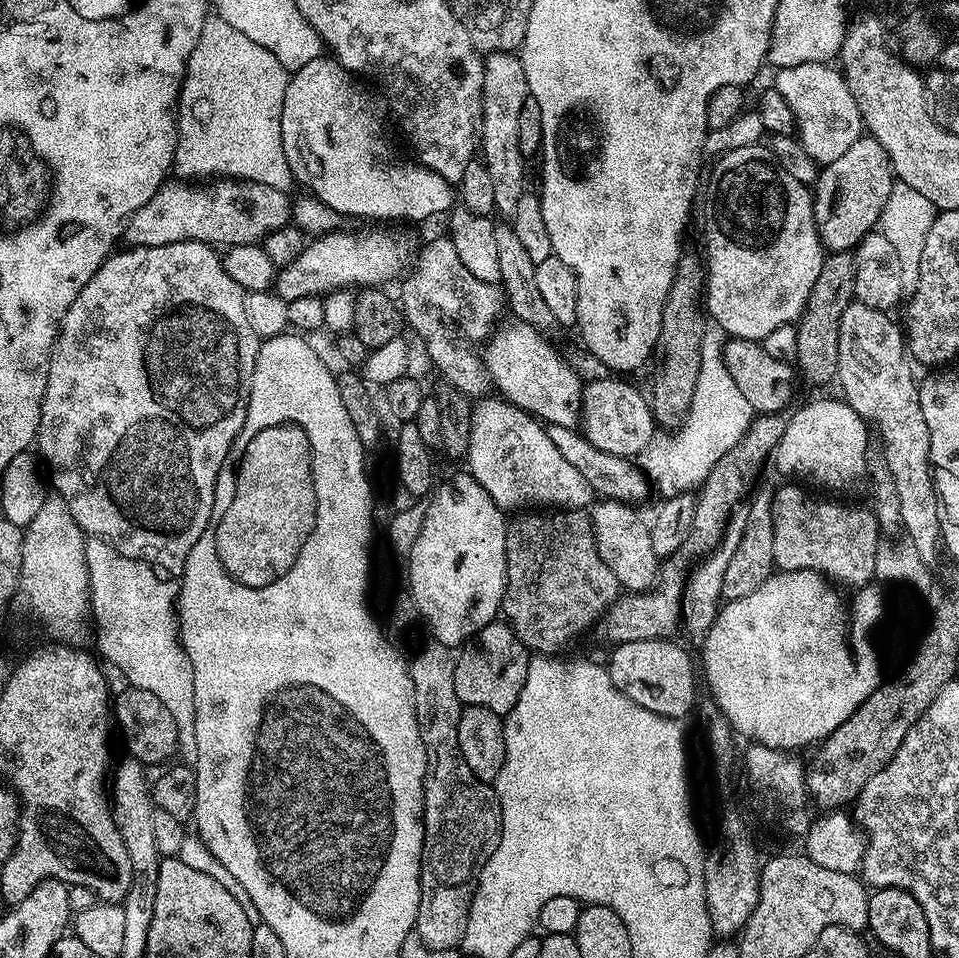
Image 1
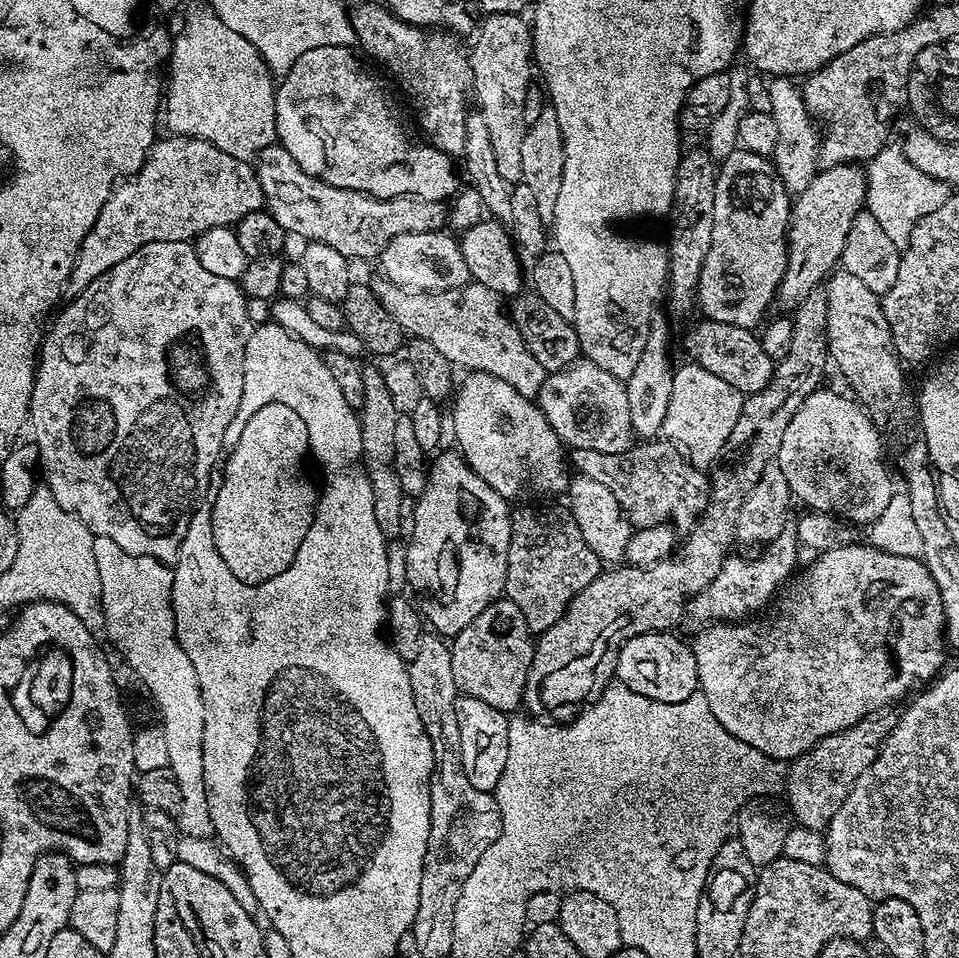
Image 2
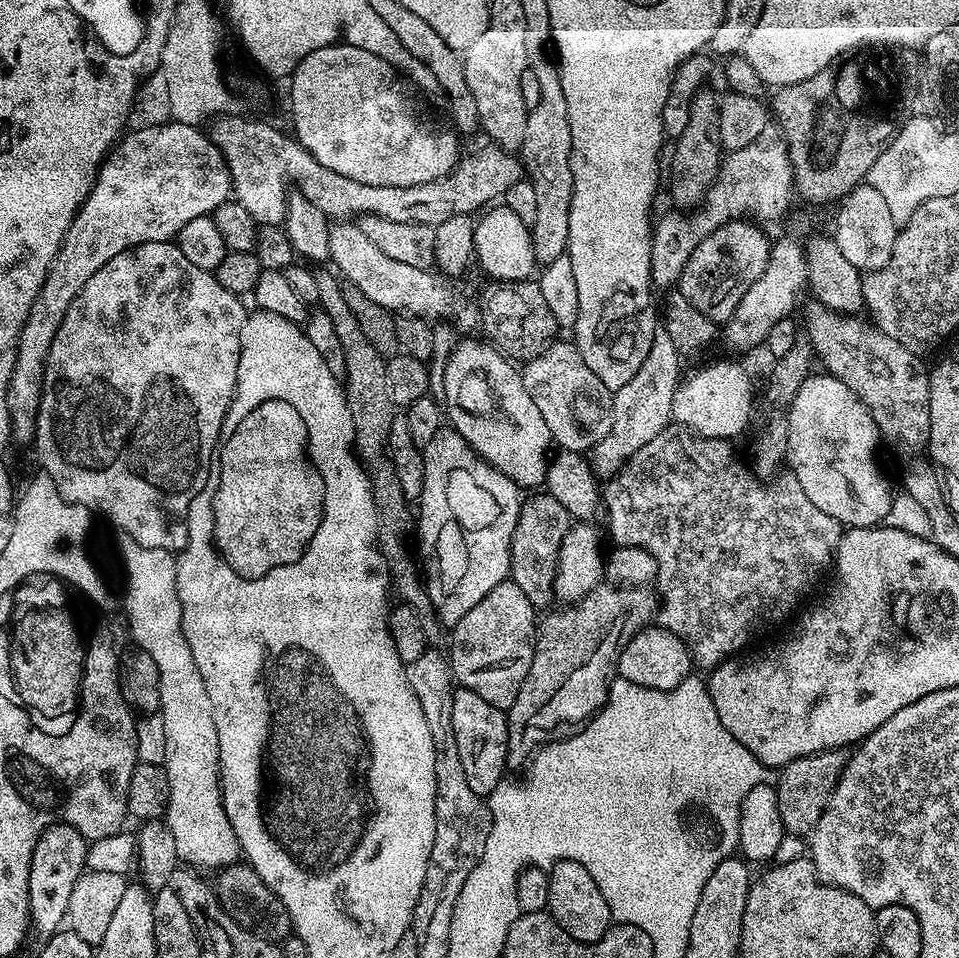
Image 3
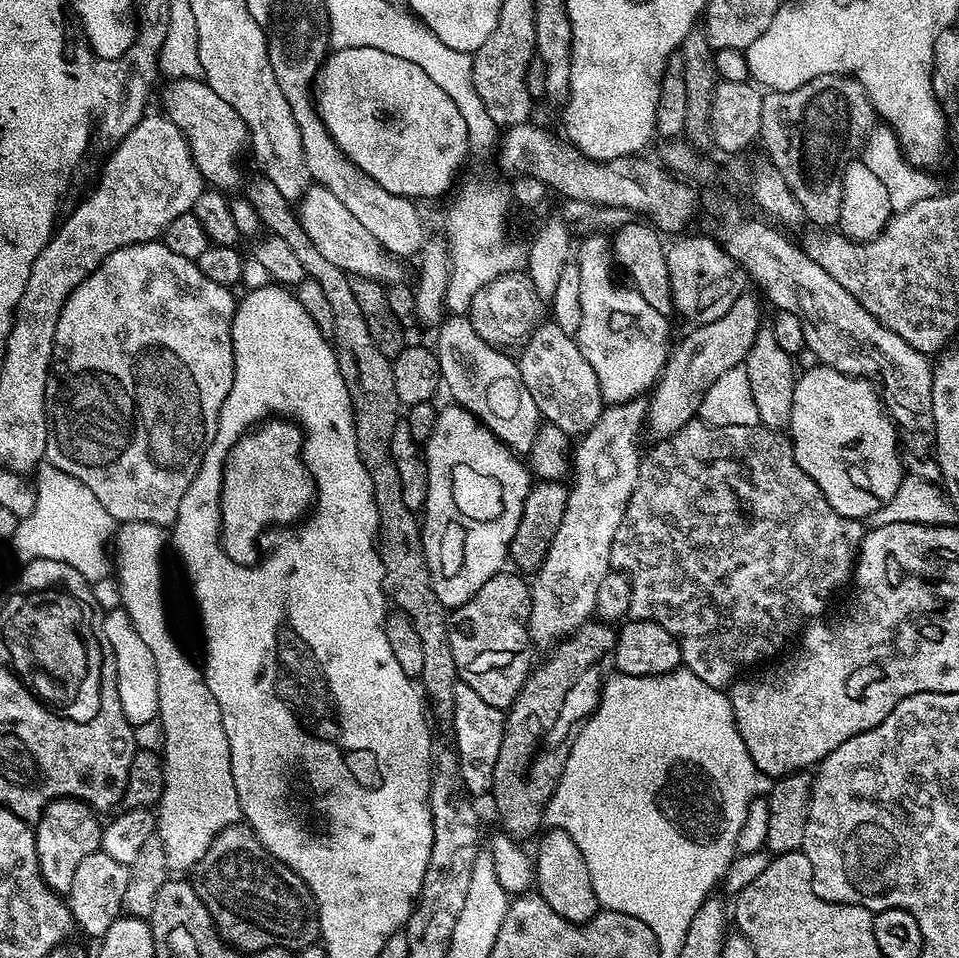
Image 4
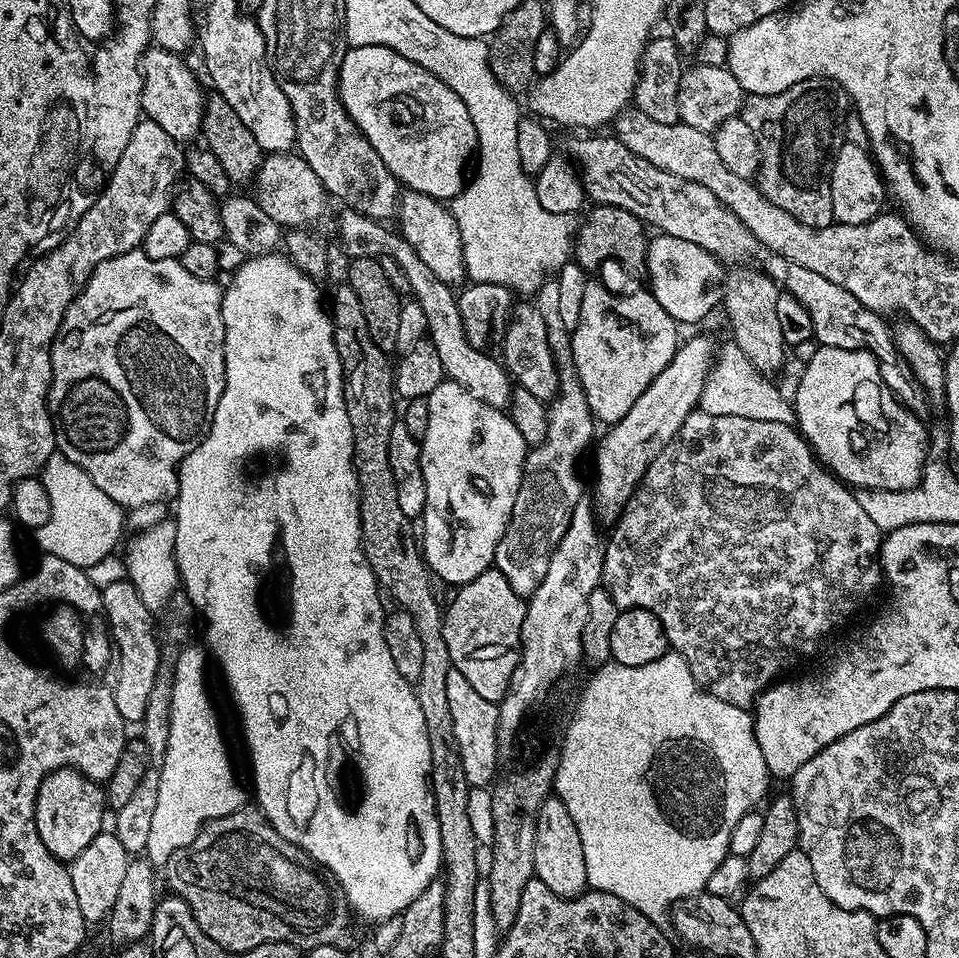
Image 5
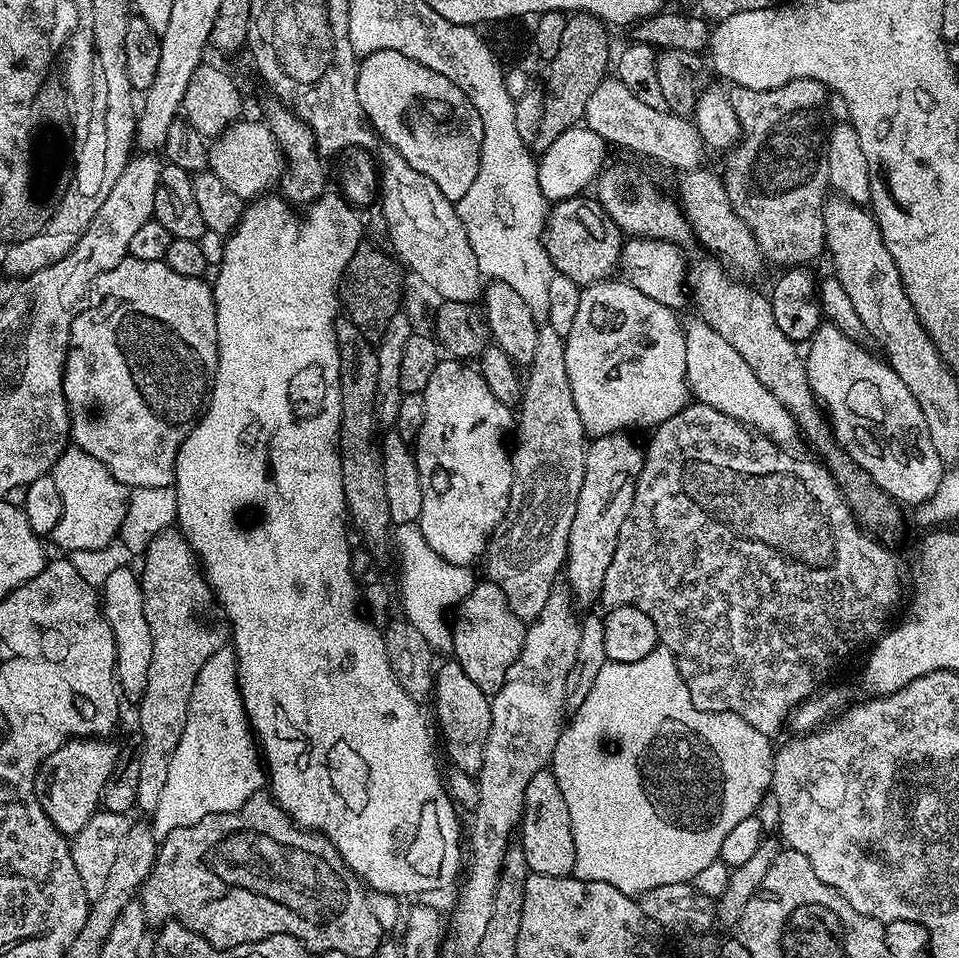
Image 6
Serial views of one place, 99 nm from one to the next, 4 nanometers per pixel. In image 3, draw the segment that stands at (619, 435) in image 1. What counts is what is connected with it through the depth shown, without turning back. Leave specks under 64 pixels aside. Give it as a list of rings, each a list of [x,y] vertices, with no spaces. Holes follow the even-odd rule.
[[[560,338],[548,344],[544,351],[523,365],[522,375],[530,398],[534,398],[534,406],[538,406],[542,418],[546,418],[546,426],[550,426],[553,441],[557,445],[560,444],[559,447],[563,451],[587,453],[595,444],[602,442],[602,438],[606,438],[610,434],[613,389],[608,388],[606,382],[602,382],[602,378],[598,378],[598,374],[594,374],[594,370],[590,370],[590,366],[586,366],[575,343],[568,341],[567,344]]]

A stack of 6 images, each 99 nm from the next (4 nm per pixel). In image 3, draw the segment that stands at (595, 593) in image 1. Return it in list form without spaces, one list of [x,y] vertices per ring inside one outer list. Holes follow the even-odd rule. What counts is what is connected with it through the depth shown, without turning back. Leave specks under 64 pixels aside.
[[[532,494],[532,496],[523,501],[520,505],[520,517],[516,519],[514,526],[514,534],[512,535],[512,570],[510,578],[518,586],[518,590],[522,590],[522,594],[526,594],[526,598],[530,598],[530,602],[537,610],[544,610],[549,607],[548,603],[553,603],[552,583],[556,577],[556,559],[560,553],[562,542],[566,538],[570,527],[570,517],[567,510],[562,506],[562,502],[558,502],[550,495]]]

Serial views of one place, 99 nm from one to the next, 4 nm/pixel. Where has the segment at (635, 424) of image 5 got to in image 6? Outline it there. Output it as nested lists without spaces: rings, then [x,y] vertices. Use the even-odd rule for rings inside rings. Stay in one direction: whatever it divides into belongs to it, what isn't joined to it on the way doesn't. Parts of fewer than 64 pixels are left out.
[[[627,431],[611,432],[595,437],[585,447],[586,466],[582,474],[582,491],[578,493],[578,510],[574,510],[574,522],[570,526],[568,559],[566,561],[566,587],[573,601],[584,608],[599,601],[602,581],[610,570],[610,558],[618,546],[618,534],[630,506],[634,502],[634,490],[644,465],[644,448],[631,440]]]

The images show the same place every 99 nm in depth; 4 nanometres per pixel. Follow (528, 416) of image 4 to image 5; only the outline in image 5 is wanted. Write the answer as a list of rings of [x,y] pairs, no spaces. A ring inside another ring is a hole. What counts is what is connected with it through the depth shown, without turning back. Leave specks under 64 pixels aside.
[[[344,210],[340,216],[340,244],[349,252],[349,257],[358,256],[394,256],[399,259],[402,274],[410,282],[410,290],[414,299],[420,303],[422,310],[426,310],[426,322],[428,323],[427,339],[432,341],[434,350],[438,350],[438,359],[442,361],[445,377],[458,386],[470,390],[474,398],[486,402],[490,406],[501,410],[507,409],[512,403],[512,390],[514,381],[508,375],[508,369],[499,359],[490,356],[487,351],[476,349],[467,341],[466,331],[462,326],[462,317],[459,314],[459,302],[453,285],[442,282],[414,254],[414,248],[404,240],[399,231],[392,232],[383,223],[371,220],[369,216],[363,216],[355,210]]]

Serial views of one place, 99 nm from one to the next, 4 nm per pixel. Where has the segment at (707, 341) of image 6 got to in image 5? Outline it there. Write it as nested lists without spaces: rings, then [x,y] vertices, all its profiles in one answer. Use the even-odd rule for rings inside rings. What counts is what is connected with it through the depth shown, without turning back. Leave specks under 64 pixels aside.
[[[736,343],[729,348],[721,347],[715,357],[712,369],[704,383],[700,395],[699,411],[719,416],[737,416],[738,418],[758,418],[762,422],[780,422],[791,425],[794,420],[794,408],[784,401],[784,396],[775,388],[765,375],[761,374],[750,359],[742,354]]]

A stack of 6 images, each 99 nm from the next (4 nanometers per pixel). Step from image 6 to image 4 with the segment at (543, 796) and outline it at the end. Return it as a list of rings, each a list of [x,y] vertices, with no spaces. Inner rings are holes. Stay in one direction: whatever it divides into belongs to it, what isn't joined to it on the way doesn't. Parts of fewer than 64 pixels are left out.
[[[561,828],[546,832],[539,837],[540,845],[534,851],[535,891],[544,899],[546,906],[550,906],[554,914],[566,918],[566,922],[585,924],[598,911],[594,882],[590,882],[590,870],[586,870],[586,858],[582,858],[582,850],[574,846],[574,838],[570,838],[570,834]]]

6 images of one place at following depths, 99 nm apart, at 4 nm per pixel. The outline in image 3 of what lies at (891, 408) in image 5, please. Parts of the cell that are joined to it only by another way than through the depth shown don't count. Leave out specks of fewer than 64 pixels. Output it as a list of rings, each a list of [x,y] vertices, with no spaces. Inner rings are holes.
[[[827,374],[816,375],[808,375],[798,394],[794,394],[792,403],[786,408],[789,428],[787,467],[792,467],[789,468],[791,475],[802,482],[802,490],[806,490],[810,502],[814,502],[814,506],[818,506],[822,514],[830,514],[830,518],[848,528],[879,525],[886,520],[894,497],[894,489],[888,485],[887,478],[876,465],[876,444],[881,443],[880,432],[876,429],[874,418],[854,394],[854,390],[850,390],[850,386]]]

